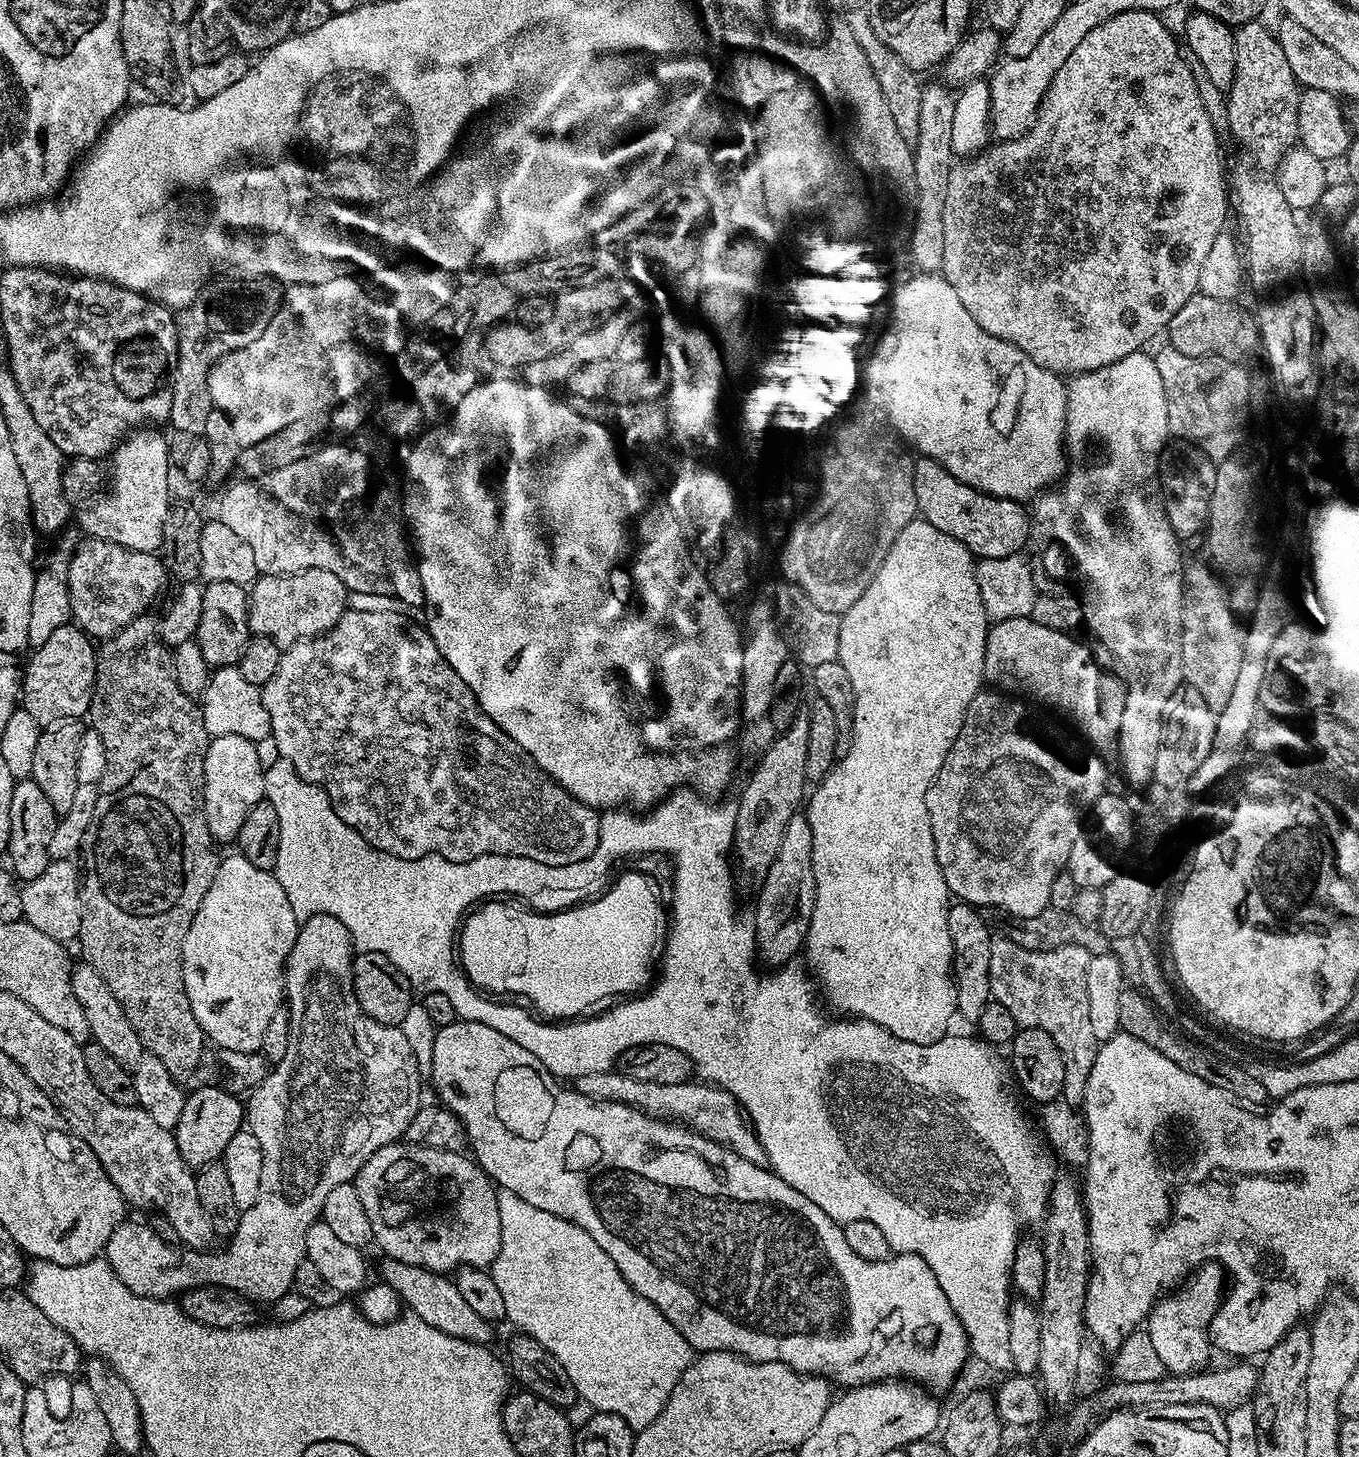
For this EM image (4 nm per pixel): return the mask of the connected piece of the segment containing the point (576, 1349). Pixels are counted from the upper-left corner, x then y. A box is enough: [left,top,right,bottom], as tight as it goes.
[490,1191,694,1430]

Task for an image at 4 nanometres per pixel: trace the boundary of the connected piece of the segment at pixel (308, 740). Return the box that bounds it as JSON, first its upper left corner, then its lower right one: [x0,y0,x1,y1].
[260,610,576,864]

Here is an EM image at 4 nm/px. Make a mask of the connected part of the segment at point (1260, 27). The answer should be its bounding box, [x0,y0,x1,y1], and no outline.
[1226,19,1302,170]

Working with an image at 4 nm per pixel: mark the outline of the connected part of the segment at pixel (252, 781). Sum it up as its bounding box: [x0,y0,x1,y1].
[204,734,264,841]

